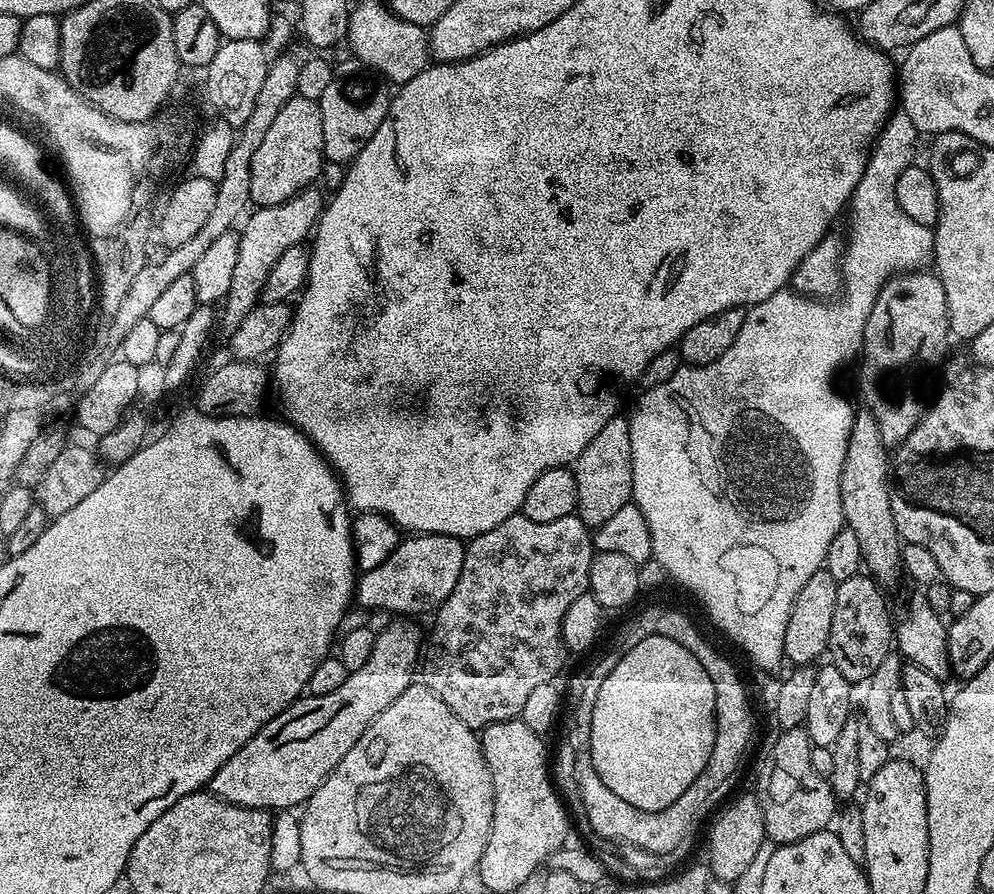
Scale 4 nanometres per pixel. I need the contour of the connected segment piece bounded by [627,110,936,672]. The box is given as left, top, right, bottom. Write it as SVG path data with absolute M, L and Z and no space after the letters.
M903 110L893 111L892 115L888 117L888 121L884 123L883 128L880 129L880 135L876 137L875 144L872 145L872 150L868 154L868 161L864 167L862 178L858 178L858 186L854 190L850 201L850 213L852 212L852 233L846 236L846 243L844 246L844 258L842 261L842 291L835 298L829 299L825 302L820 298L809 298L801 296L792 290L781 290L770 294L770 298L766 298L762 302L751 305L744 313L744 321L742 322L742 330L738 330L738 338L734 338L730 350L726 350L726 354L722 354L722 358L714 358L714 362L710 362L706 366L694 366L693 364L684 364L679 370L678 374L674 374L674 378L670 378L670 382L662 382L662 386L654 386L653 388L641 391L640 401L633 406L632 412L627 413L628 429L630 430L630 454L632 455L632 498L631 503L638 506L638 510L642 510L642 518L646 518L646 526L650 526L650 542L652 547L650 549L650 556L658 561L664 568L665 573L669 577L676 579L682 587L688 592L693 592L694 595L700 599L702 607L708 611L708 616L757 664L760 668L765 668L766 671L772 672L779 664L785 663L784 659L784 639L786 638L786 622L790 622L790 610L794 606L794 598L798 594L798 590L802 590L802 586L806 586L810 574L821 571L824 567L824 559L826 558L826 549L829 548L830 542L834 539L834 534L838 534L841 528L845 527L844 515L842 514L842 494L840 493L840 483L842 482L842 462L846 462L846 450L848 449L848 439L850 438L850 430L852 429L852 418L854 415L854 408L851 408L842 397L836 393L836 388L832 385L832 375L836 372L836 367L839 366L843 360L848 360L852 355L859 353L862 348L862 341L864 338L864 323L870 318L870 310L874 306L874 302L879 298L881 290L884 289L884 283L892 279L893 276L898 276L902 272L915 272L917 270L924 270L933 263L934 249L936 247L936 238L932 228L922 226L918 222L914 222L914 218L906 218L906 214L902 214L902 206L898 206L896 201L896 187L898 186L898 174L902 174L902 170L913 167L914 160L912 155L916 152L916 139L918 133L914 122L910 122L908 115Z

